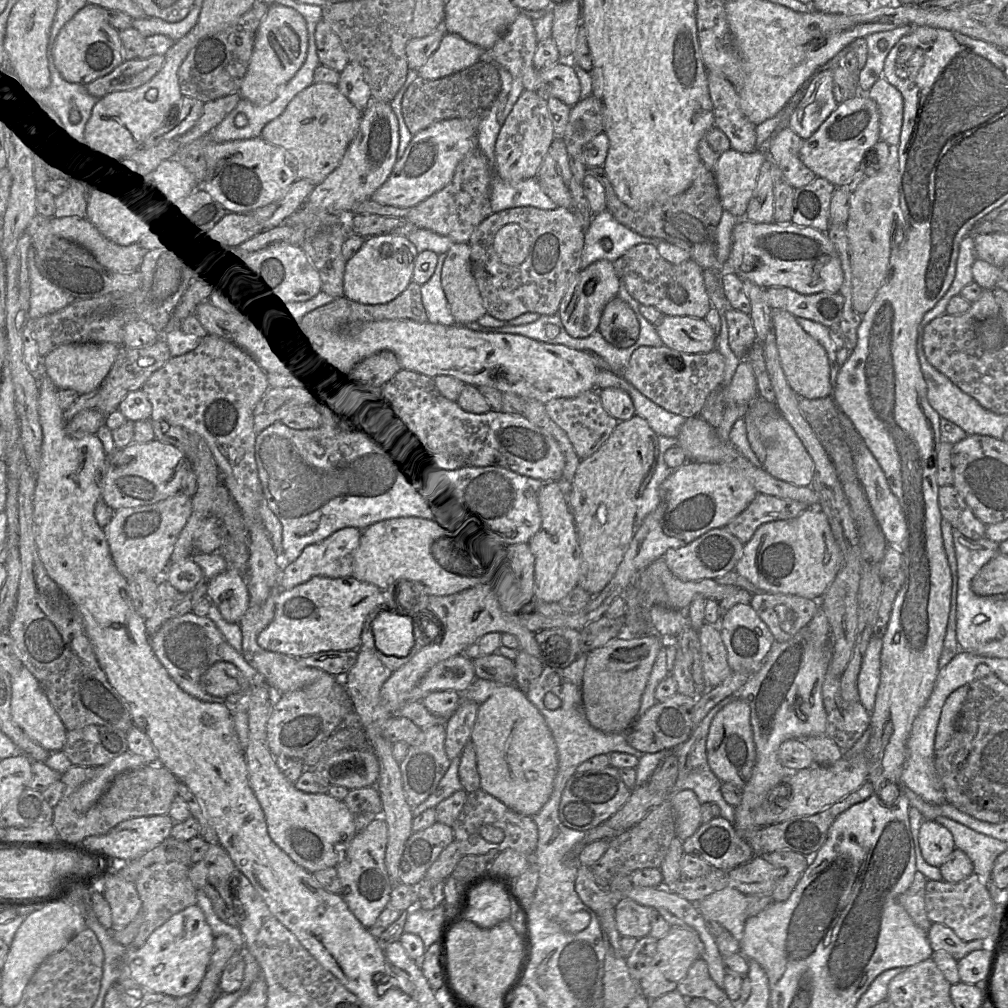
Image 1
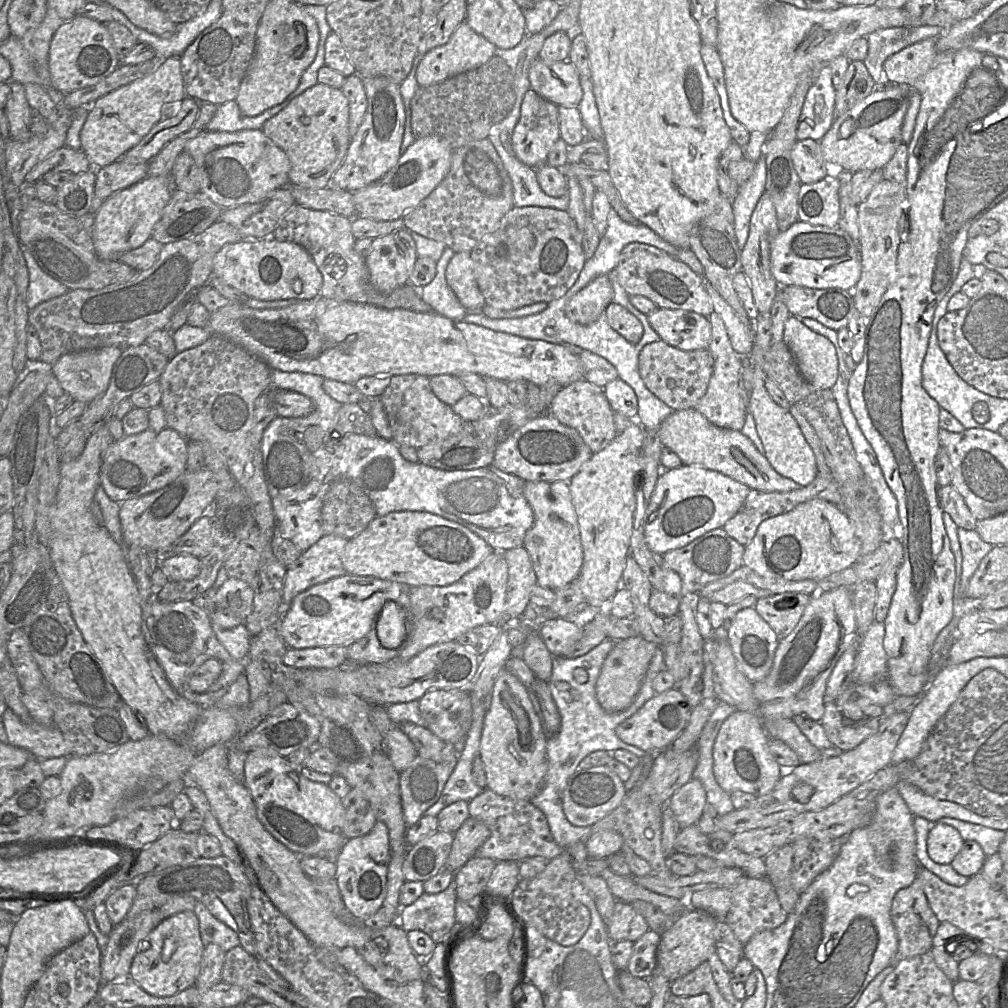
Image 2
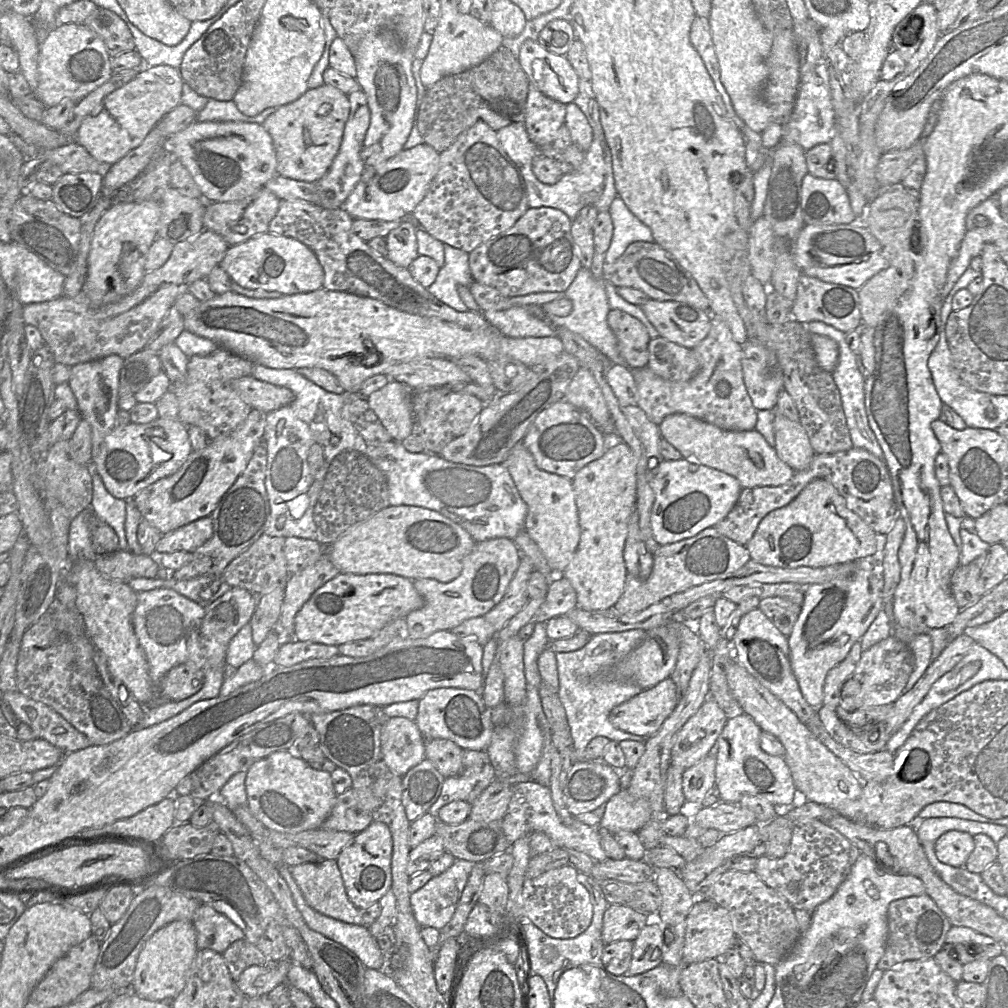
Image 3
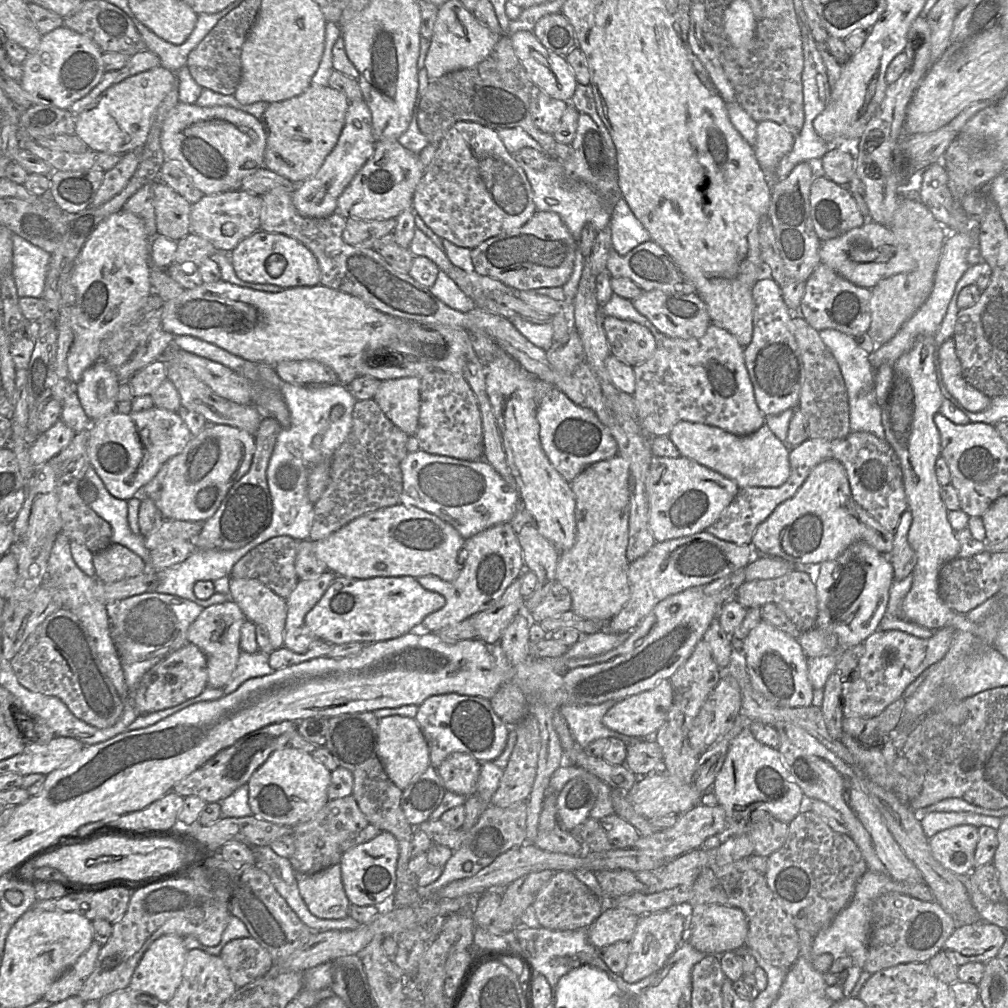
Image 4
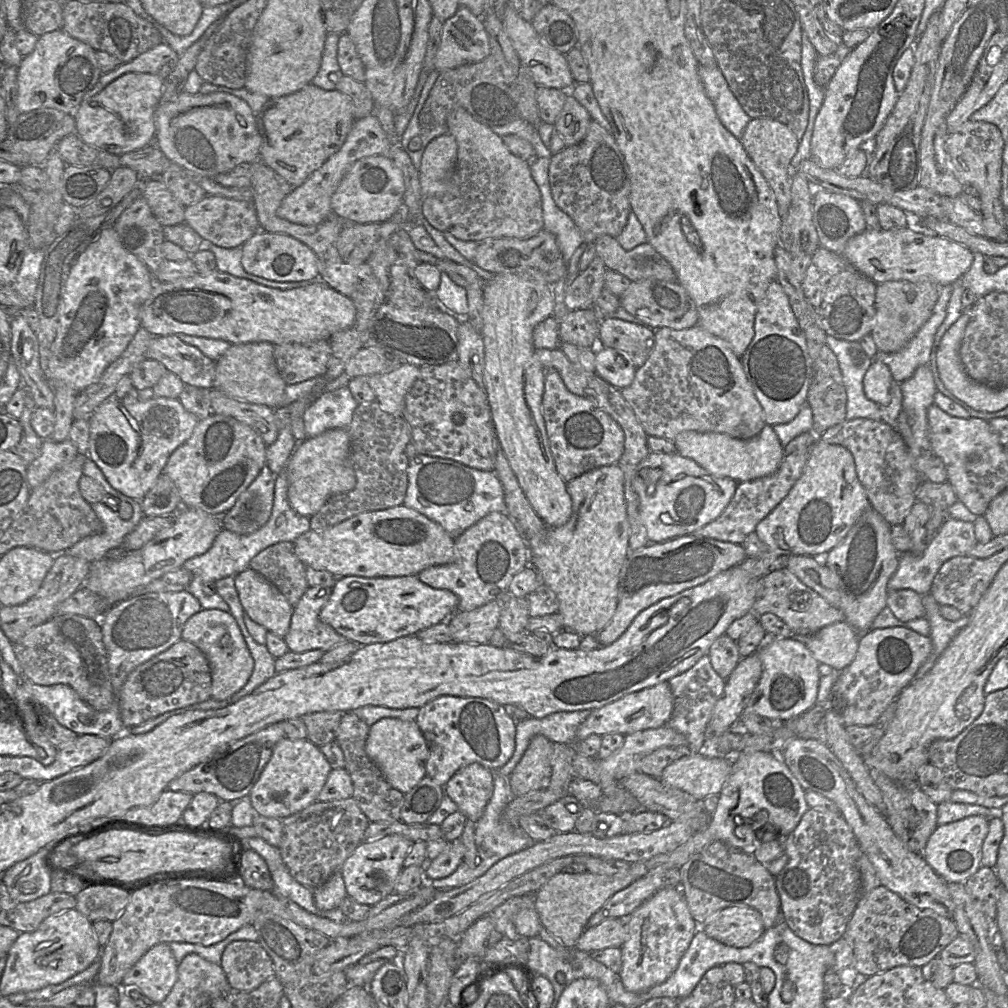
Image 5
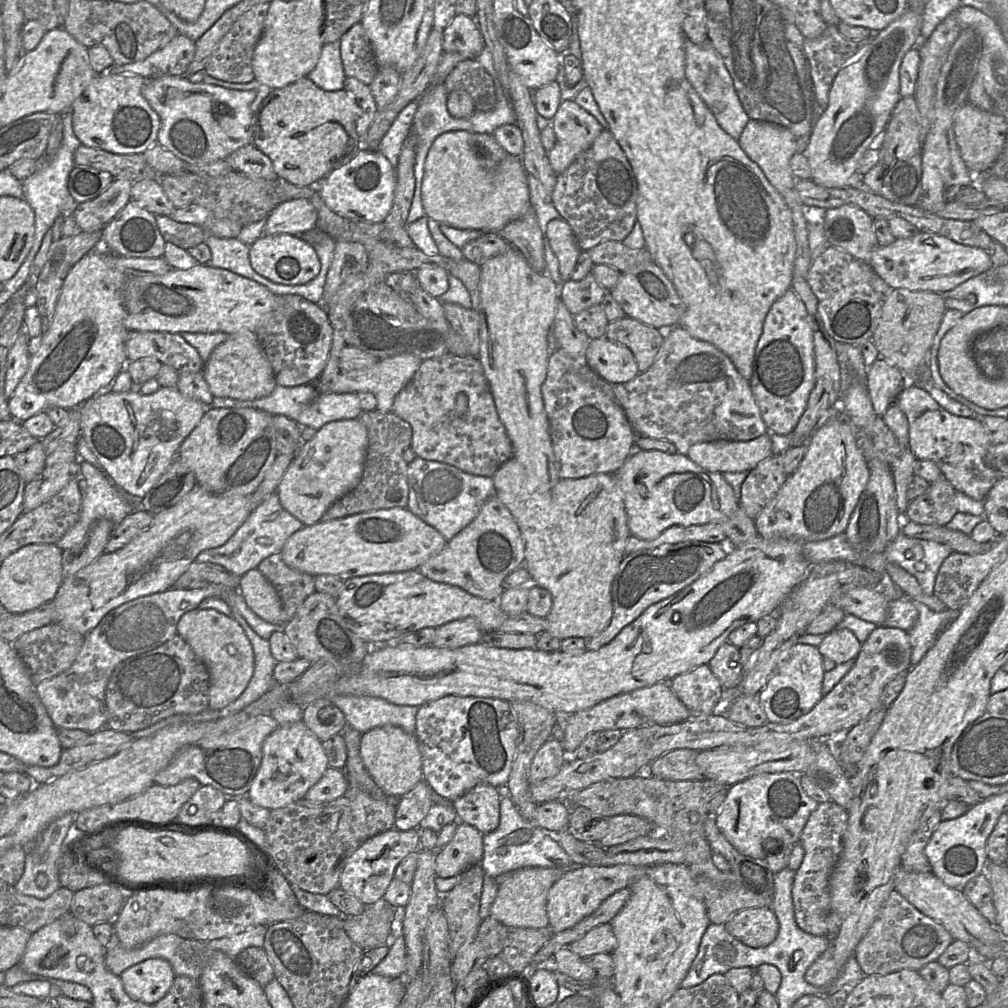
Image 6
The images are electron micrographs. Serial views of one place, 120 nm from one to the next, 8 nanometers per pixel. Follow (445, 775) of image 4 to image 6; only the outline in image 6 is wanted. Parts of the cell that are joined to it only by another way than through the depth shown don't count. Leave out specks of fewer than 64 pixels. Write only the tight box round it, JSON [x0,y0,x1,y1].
[451,783,502,835]

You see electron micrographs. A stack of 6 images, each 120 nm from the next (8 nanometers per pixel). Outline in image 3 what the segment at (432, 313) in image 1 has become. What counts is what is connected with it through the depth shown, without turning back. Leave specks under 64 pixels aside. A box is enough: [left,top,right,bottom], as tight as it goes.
[427,243,474,312]

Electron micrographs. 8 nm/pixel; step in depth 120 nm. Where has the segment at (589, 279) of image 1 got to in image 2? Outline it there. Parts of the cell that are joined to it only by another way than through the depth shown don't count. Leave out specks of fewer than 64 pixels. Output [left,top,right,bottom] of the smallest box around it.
[565,275,613,325]

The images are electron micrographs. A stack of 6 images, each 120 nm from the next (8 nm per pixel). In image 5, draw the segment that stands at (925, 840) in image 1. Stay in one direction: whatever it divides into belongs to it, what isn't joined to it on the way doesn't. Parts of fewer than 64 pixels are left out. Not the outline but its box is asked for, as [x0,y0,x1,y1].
[922,816,989,883]

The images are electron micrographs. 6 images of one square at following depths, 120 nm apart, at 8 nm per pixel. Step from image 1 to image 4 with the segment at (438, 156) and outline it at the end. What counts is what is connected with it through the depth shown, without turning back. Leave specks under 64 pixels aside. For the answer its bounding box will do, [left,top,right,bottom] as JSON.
[336,140,424,219]

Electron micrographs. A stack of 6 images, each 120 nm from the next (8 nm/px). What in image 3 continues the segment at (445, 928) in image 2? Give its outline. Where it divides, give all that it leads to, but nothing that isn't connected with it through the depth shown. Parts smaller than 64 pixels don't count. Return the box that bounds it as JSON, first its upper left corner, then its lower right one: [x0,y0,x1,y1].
[410,859,474,930]

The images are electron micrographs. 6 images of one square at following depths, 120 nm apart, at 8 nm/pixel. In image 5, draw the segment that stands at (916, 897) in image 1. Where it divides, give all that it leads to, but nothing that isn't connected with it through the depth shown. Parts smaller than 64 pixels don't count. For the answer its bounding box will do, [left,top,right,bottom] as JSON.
[842,885,958,976]

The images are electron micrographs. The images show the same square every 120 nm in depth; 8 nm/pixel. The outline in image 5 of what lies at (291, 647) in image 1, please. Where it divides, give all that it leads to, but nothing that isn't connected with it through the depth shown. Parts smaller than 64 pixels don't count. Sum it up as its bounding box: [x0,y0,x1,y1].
[319,575,459,646]

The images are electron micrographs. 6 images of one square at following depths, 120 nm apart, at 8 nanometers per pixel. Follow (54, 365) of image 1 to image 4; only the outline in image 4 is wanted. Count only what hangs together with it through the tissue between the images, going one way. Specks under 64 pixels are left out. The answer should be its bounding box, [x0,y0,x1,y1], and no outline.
[77,361,120,422]

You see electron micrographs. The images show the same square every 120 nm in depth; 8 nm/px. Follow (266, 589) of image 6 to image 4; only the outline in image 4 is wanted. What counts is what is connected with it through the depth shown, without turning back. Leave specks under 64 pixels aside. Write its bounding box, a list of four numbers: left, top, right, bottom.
[230,578,287,650]

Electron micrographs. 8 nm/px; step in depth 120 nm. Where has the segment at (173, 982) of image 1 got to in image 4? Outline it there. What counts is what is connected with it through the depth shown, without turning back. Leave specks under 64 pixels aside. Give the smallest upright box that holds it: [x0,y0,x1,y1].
[128,934,186,1002]

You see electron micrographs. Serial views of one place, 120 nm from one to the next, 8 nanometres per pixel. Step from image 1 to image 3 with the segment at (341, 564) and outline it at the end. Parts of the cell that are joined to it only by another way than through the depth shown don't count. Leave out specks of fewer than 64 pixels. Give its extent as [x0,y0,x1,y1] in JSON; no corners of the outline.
[277,551,340,645]

